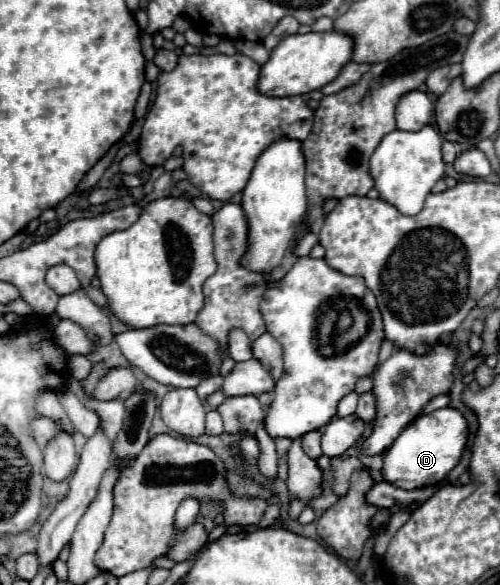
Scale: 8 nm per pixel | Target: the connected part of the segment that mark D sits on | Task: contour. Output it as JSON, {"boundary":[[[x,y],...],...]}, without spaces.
{"boundary":[[[454,407],[436,409],[428,415],[418,417],[398,435],[394,445],[384,453],[384,481],[390,481],[392,485],[398,485],[402,489],[416,489],[418,485],[432,485],[444,481],[446,475],[462,459],[468,433],[470,425],[466,417]]]}

